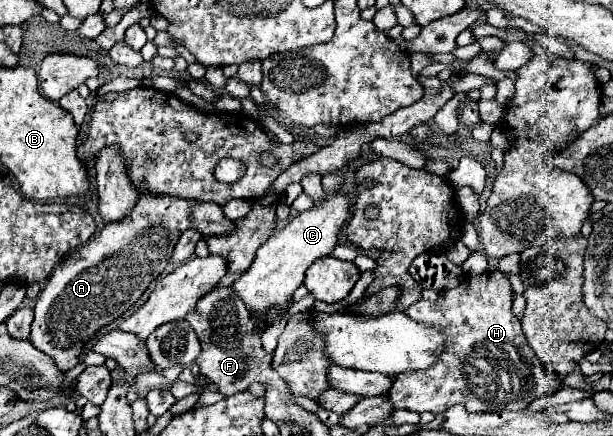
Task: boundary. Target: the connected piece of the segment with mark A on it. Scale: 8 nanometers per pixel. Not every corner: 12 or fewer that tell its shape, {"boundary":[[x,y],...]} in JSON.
{"boundary":[[141,193],[71,251],[29,341],[73,369],[165,271],[185,229],[235,227],[215,203]]}

